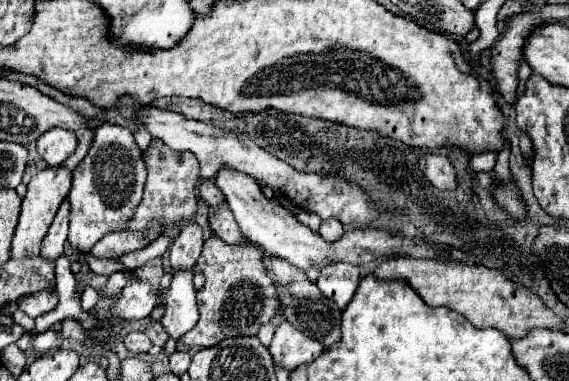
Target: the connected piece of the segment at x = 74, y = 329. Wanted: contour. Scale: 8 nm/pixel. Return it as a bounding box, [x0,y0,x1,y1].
[60,318,86,342]

